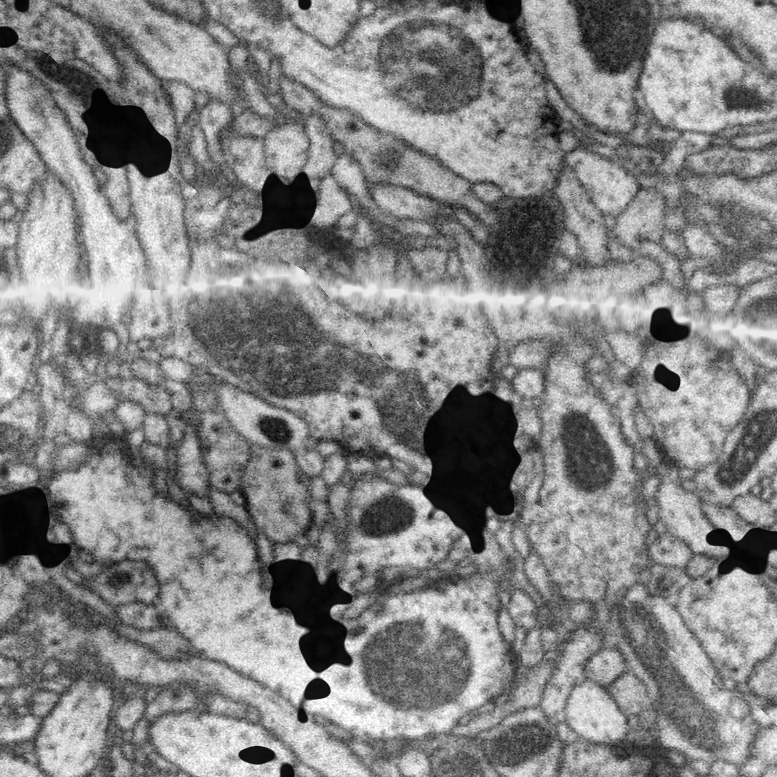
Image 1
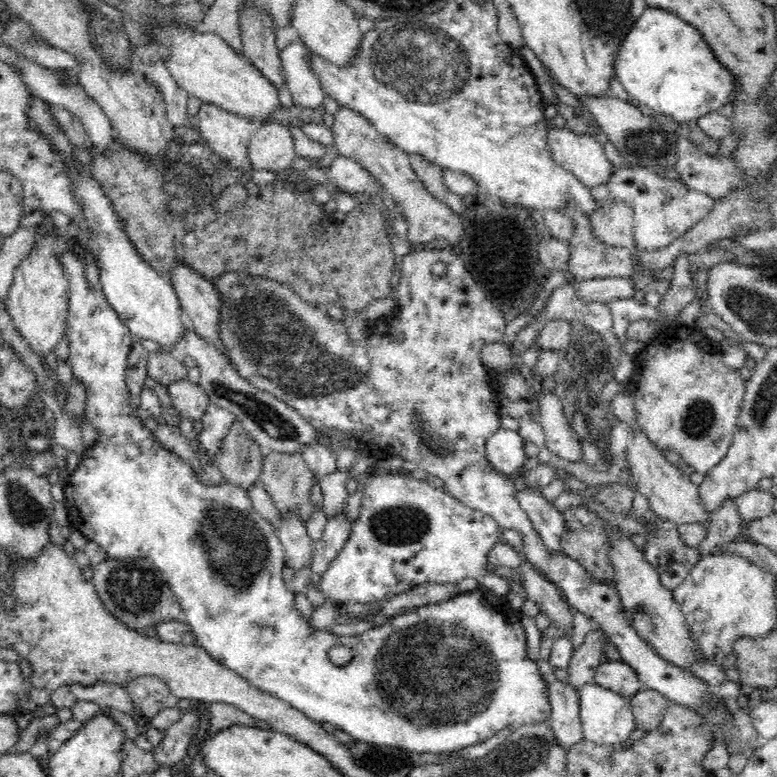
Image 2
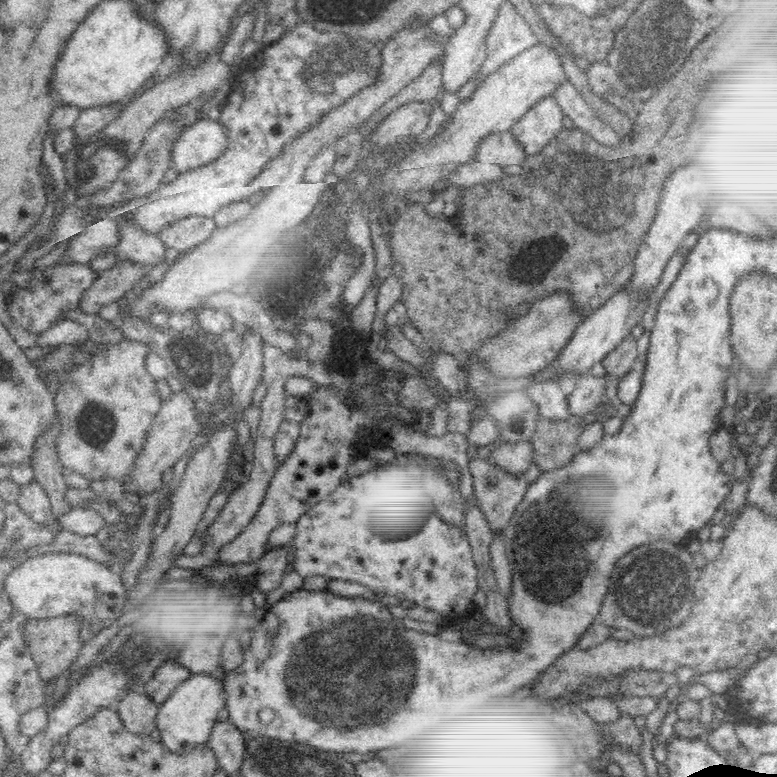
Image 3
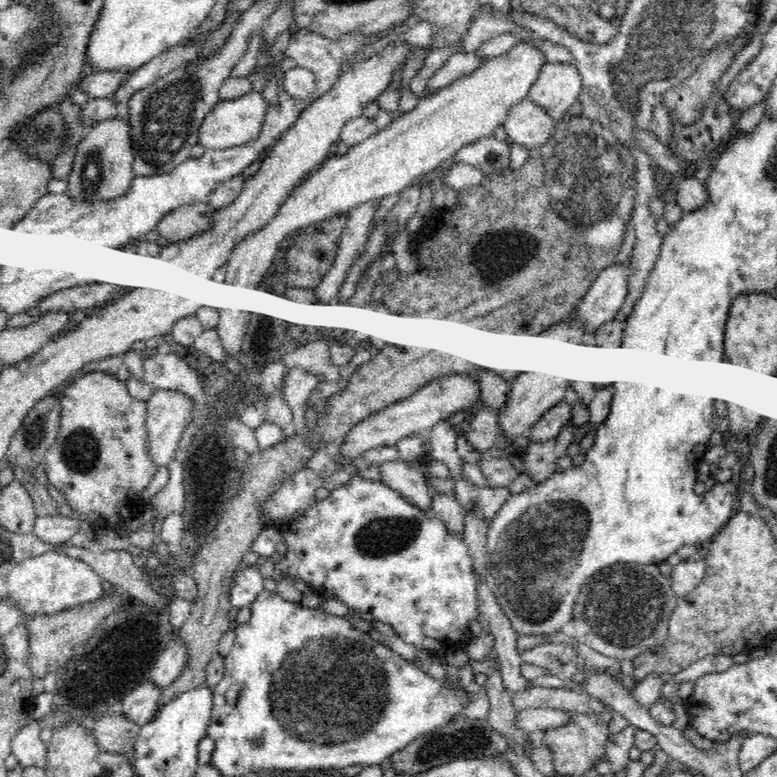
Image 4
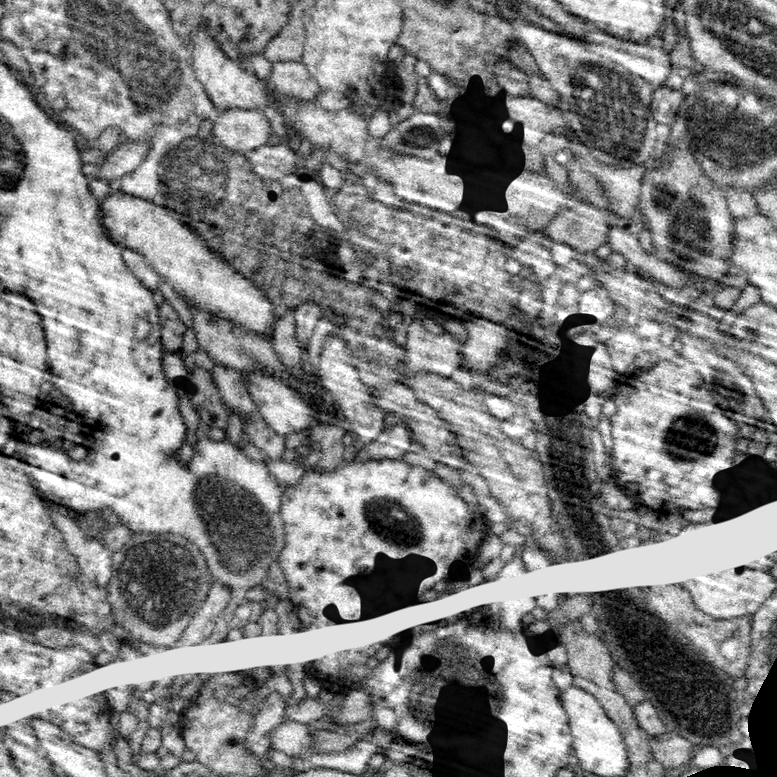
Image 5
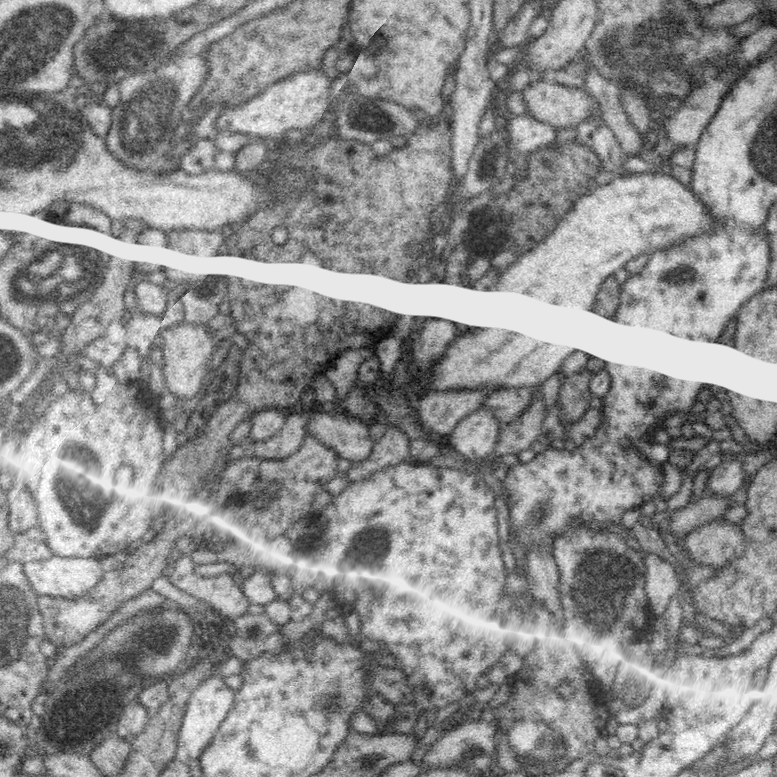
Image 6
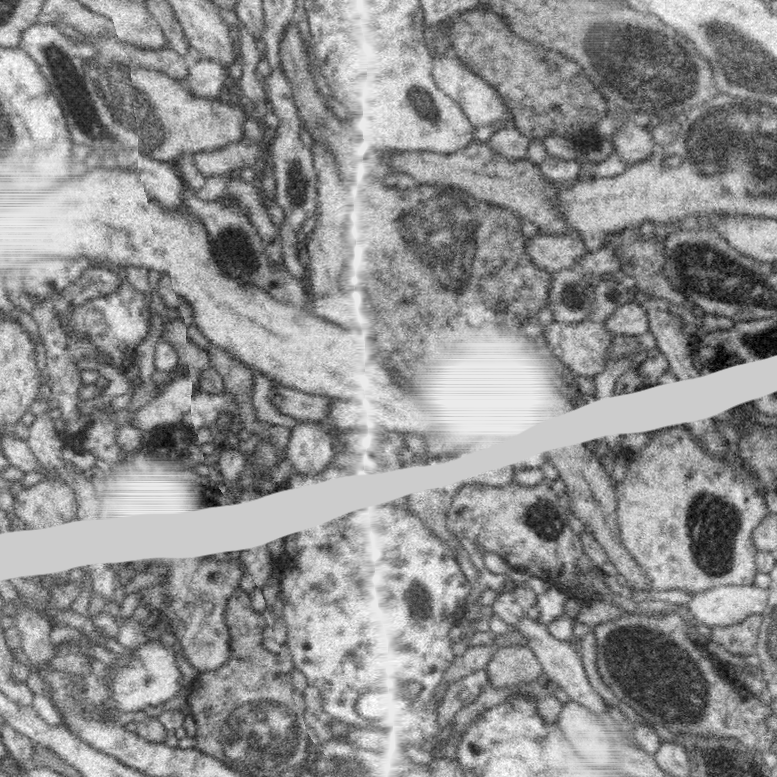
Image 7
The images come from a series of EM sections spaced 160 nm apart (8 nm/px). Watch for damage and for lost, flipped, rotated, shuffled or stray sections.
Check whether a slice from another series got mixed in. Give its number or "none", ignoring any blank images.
none

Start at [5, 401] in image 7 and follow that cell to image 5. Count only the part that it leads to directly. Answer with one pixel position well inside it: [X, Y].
[14, 340]

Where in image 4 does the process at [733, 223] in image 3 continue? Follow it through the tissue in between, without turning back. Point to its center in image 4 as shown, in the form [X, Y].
[689, 193]

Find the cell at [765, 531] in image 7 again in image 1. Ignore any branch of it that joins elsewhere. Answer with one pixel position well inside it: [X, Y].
[753, 511]

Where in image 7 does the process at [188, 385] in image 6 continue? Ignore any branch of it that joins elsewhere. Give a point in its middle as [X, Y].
[582, 347]

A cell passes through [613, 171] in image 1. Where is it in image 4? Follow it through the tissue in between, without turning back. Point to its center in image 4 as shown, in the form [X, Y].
[230, 125]

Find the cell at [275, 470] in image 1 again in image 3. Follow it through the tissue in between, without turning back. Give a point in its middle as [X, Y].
[515, 458]

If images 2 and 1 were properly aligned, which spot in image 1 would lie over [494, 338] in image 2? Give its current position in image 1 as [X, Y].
[494, 344]

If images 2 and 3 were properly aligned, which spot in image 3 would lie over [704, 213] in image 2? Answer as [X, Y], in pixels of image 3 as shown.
[57, 216]

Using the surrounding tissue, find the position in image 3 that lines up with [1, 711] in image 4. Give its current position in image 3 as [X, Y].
[17, 700]

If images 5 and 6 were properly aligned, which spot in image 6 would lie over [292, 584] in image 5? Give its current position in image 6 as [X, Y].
[481, 589]

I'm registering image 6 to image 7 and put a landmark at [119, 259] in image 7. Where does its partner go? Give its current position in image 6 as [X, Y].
[656, 254]

